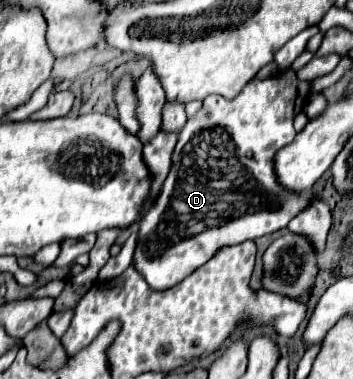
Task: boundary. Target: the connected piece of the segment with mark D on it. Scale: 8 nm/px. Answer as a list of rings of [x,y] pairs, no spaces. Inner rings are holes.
[[[288,70],[264,80],[252,78],[234,100],[222,96],[208,96],[202,100],[200,112],[188,118],[178,134],[170,172],[152,210],[140,220],[132,266],[144,276],[152,290],[168,290],[170,286],[176,286],[214,258],[224,246],[236,246],[286,228],[296,214],[310,206],[316,194],[290,192],[280,186],[274,170],[274,154],[282,146],[288,146],[296,136],[292,126],[296,104],[304,104],[308,94],[310,82],[300,82],[296,74]]]

